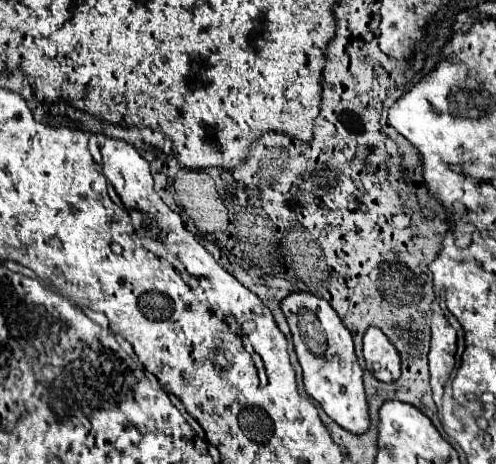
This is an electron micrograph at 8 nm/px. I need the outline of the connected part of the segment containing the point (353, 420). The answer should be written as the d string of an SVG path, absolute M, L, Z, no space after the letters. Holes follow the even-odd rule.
M292 292L290 296L286 296L280 302L282 312L288 318L290 330L292 330L292 338L294 338L294 346L296 346L296 354L302 366L302 378L304 378L304 388L308 392L308 396L312 396L322 410L334 420L338 422L342 428L350 430L352 434L362 434L368 430L368 404L366 404L366 396L364 396L364 384L362 384L362 368L356 360L354 354L354 342L352 342L352 334L350 330L344 326L344 322L340 320L340 316L334 312L334 308L330 306L328 300L310 294L310 292ZM300 308L308 308L312 312L316 312L318 320L322 322L322 328L328 332L328 350L324 352L324 356L316 356L312 354L300 332L298 332L298 320L296 314Z

